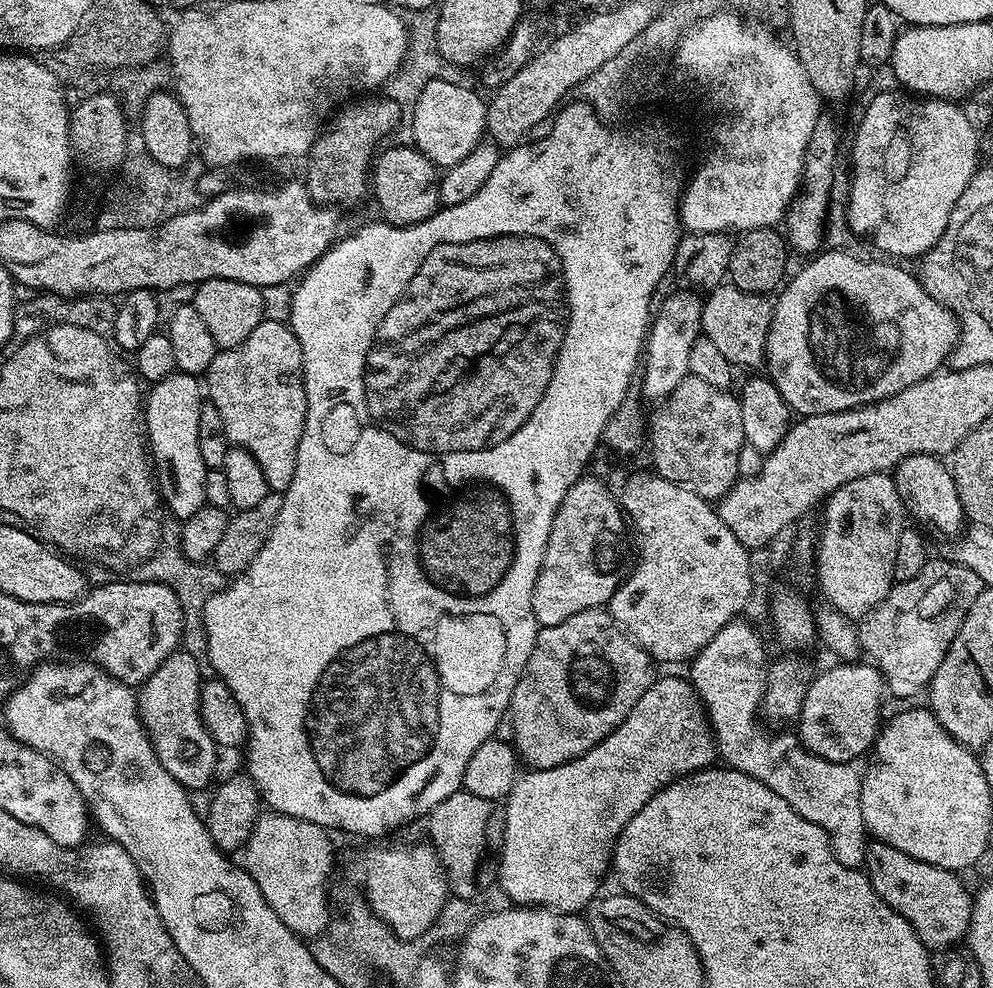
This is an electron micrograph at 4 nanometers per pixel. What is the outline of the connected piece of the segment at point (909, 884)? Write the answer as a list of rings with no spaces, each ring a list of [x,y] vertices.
[[[873,839],[868,845],[868,853],[862,865],[870,886],[918,934],[918,938],[929,950],[939,950],[956,946],[968,935],[968,923],[972,913],[972,896],[970,888],[960,881],[957,873],[930,866],[930,862],[922,862],[918,858],[910,858],[910,854],[902,854],[902,850],[894,850],[894,846]]]

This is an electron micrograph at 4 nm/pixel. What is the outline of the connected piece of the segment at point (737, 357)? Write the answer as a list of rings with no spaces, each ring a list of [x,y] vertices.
[[[730,282],[711,289],[704,300],[702,334],[714,342],[729,362],[737,369],[756,368],[764,364],[764,347],[772,321],[773,301],[758,292],[743,292]]]

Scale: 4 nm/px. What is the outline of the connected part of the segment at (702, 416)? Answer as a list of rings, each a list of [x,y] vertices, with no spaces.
[[[690,374],[678,382],[669,396],[659,401],[658,407],[656,421],[648,432],[648,448],[652,451],[651,467],[655,475],[698,494],[703,500],[719,502],[741,479],[738,454],[742,454],[745,442],[739,399],[729,389],[710,386],[710,382],[702,382],[702,378]]]

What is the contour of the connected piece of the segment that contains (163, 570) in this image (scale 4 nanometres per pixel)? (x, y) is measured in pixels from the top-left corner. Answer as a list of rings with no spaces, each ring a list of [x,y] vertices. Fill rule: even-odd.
[[[179,543],[176,546],[176,552],[164,552],[164,556],[156,556],[156,560],[152,560],[152,564],[144,564],[144,568],[140,568],[140,576],[144,576],[144,584],[168,584],[174,588],[185,616],[181,649],[190,654],[199,664],[205,663],[208,658],[208,639],[205,636],[203,619],[201,618],[204,601],[220,589],[220,575],[215,561],[216,549],[216,547],[209,549],[204,556],[188,561],[184,558],[184,552],[181,550],[181,544]]]

